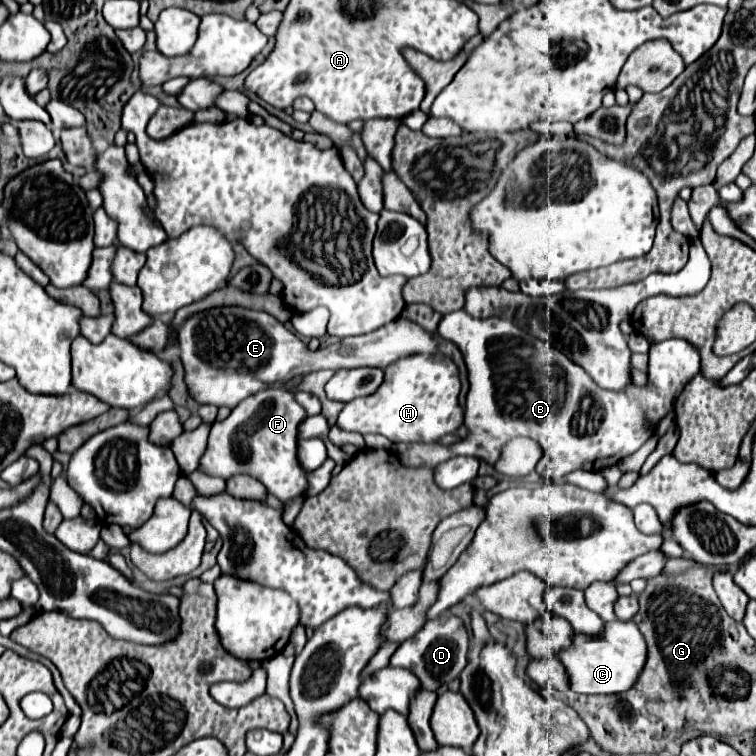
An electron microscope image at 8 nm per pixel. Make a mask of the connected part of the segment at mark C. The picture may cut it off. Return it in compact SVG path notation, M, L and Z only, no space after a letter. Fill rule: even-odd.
M612 621L606 623L606 629L600 637L574 635L574 645L568 651L562 651L560 661L564 663L570 685L576 693L584 695L614 695L624 693L634 687L634 681L646 665L646 639L638 631L634 621Z

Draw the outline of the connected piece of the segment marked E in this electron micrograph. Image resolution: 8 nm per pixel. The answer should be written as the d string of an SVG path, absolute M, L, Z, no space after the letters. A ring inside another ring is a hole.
M212 307L194 313L178 329L180 357L186 369L186 385L198 403L234 409L240 401L268 385L284 385L296 375L306 375L320 369L356 369L380 367L386 369L396 359L416 353L436 353L436 333L422 331L408 319L396 319L378 331L346 337L326 349L310 351L294 333L268 313L246 307Z

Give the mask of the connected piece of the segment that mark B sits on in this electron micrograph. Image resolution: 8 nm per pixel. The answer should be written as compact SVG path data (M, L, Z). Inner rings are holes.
M460 309L442 317L438 333L456 343L462 355L466 353L464 361L470 375L470 391L466 397L464 425L469 434L458 441L458 447L456 443L392 445L400 463L414 469L434 469L456 457L456 453L474 455L494 465L510 439L530 437L542 447L538 473L548 481L560 481L576 469L586 469L586 465L592 465L594 471L602 471L632 455L648 441L650 431L646 429L646 421L656 423L670 413L676 395L700 371L698 347L686 339L668 339L650 347L648 387L630 385L626 391L610 393L600 389L586 371L564 353L518 329L506 317L476 319ZM588 397L592 403L582 411L584 399Z

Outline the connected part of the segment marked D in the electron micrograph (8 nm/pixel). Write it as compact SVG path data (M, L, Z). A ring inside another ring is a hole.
M444 613L438 619L428 621L414 637L400 643L390 657L390 667L410 669L422 681L426 691L436 691L440 685L448 685L460 675L460 671L466 667L466 651L468 633L462 629L462 621L452 613Z

